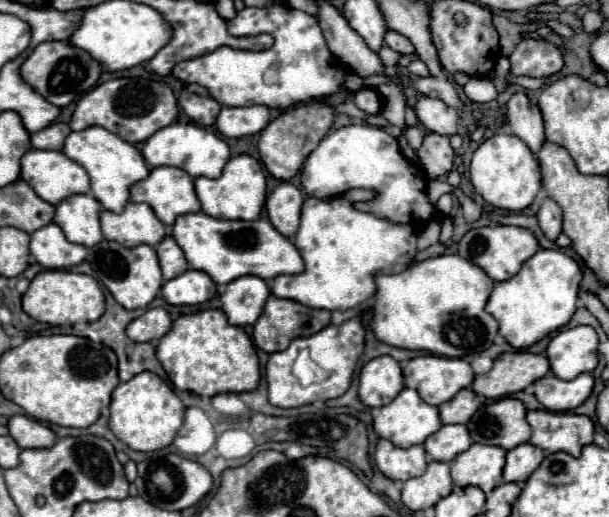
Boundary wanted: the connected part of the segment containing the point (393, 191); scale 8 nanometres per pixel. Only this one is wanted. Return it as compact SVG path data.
M348 125L326 135L304 161L302 187L318 199L330 199L330 195L342 195L354 187L376 189L380 199L384 199L380 205L388 205L388 221L420 227L434 219L434 207L426 199L426 179L422 171L400 153L396 137L388 135L382 127Z

